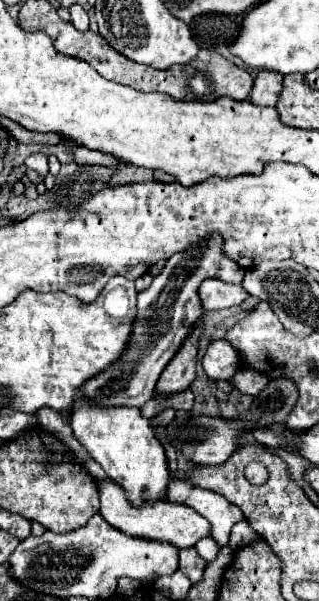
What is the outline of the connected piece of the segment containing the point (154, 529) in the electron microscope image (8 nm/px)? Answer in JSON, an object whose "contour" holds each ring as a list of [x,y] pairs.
{"contour":[[[95,479],[95,485],[99,489],[99,499],[101,499],[101,509],[99,513],[103,519],[113,525],[115,529],[135,535],[135,537],[145,537],[145,539],[157,539],[157,541],[169,541],[177,547],[193,547],[199,539],[211,535],[211,523],[199,515],[195,509],[181,505],[181,503],[171,503],[171,501],[159,501],[153,505],[141,505],[141,507],[131,507],[125,499],[125,493],[117,483],[107,481],[107,479]]]}

